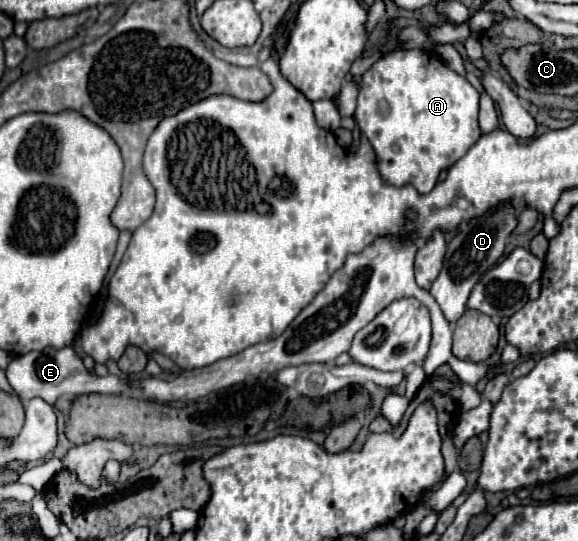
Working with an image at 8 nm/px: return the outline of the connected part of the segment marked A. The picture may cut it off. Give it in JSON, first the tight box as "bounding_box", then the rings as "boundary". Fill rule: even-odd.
{"bounding_box":[356,49,480,193],"boundary":[[[420,49],[396,51],[376,61],[362,77],[356,121],[360,131],[376,149],[378,169],[386,183],[398,187],[414,185],[418,193],[430,193],[438,181],[440,171],[454,165],[466,153],[468,145],[476,141],[476,137],[468,139],[468,117],[478,117],[478,103],[480,93],[468,83],[468,79],[444,65],[434,53]]]}

